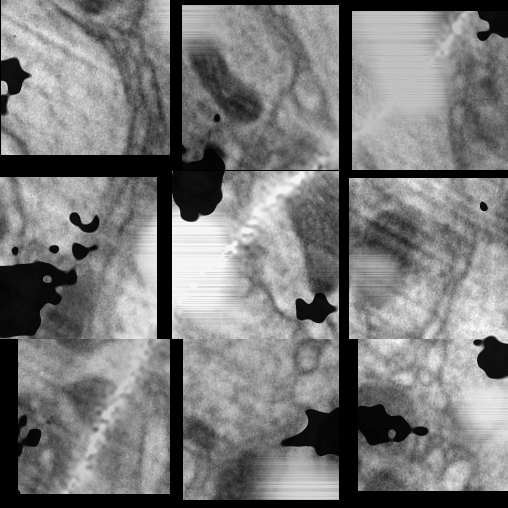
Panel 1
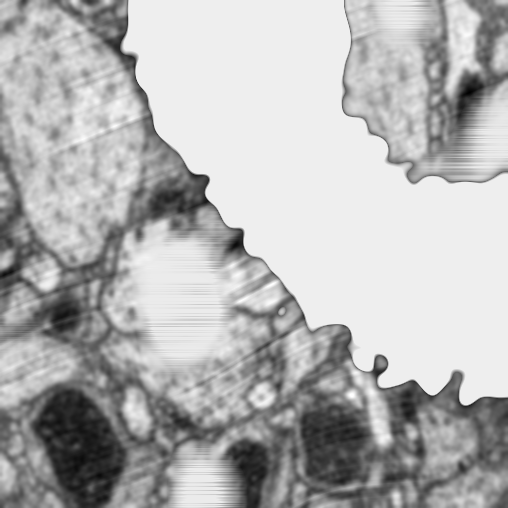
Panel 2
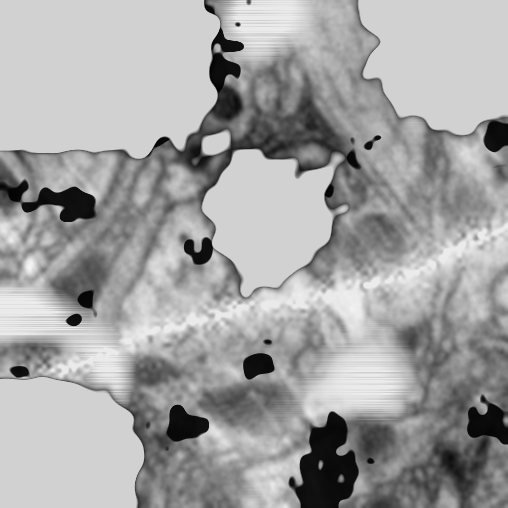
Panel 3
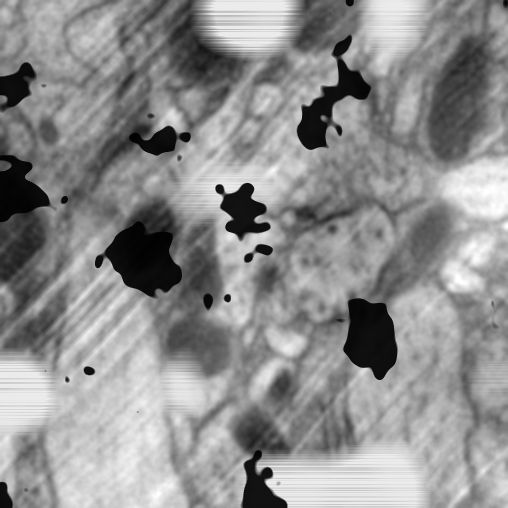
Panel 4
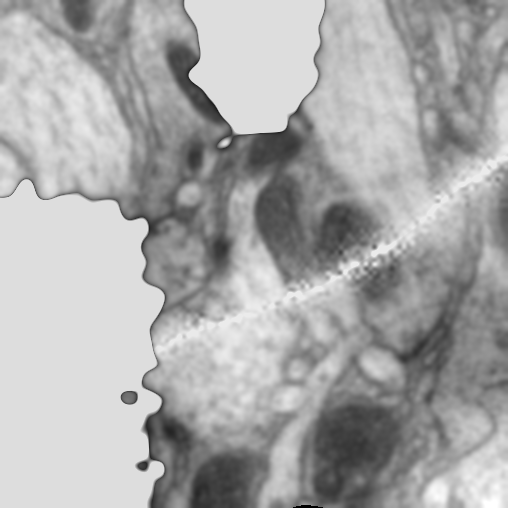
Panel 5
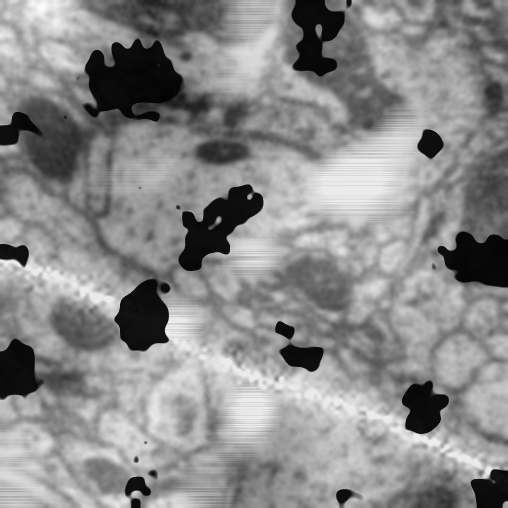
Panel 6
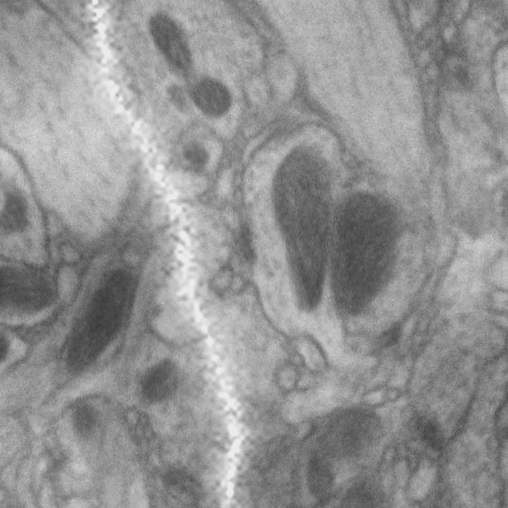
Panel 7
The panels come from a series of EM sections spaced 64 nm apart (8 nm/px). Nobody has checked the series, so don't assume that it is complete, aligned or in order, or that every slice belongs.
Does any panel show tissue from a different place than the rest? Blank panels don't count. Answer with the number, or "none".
6

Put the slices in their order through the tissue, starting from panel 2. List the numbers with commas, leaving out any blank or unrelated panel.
2, 4, 5, 1, 7, 3

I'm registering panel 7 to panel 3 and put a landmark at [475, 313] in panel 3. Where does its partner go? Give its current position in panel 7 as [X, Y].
[467, 291]

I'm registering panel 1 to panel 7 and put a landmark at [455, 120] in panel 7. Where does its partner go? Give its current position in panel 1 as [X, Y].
[479, 128]

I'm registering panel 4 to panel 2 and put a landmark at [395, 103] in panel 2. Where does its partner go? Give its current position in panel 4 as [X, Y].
[89, 389]

